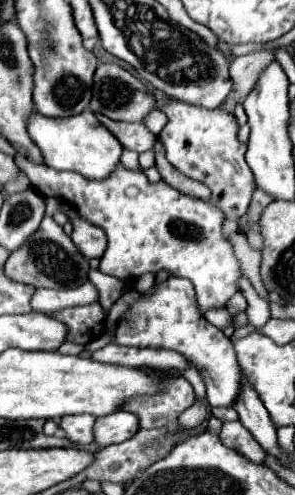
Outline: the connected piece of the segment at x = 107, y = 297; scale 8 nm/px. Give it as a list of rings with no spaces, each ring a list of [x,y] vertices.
[[[91,270],[91,272],[89,272],[89,280],[97,286],[97,290],[99,290],[99,302],[101,302],[101,306],[103,306],[105,310],[109,310],[111,304],[113,304],[123,292],[131,290],[123,280],[113,278],[113,276],[109,276],[109,274],[103,274],[103,272],[99,272],[99,270]]]

